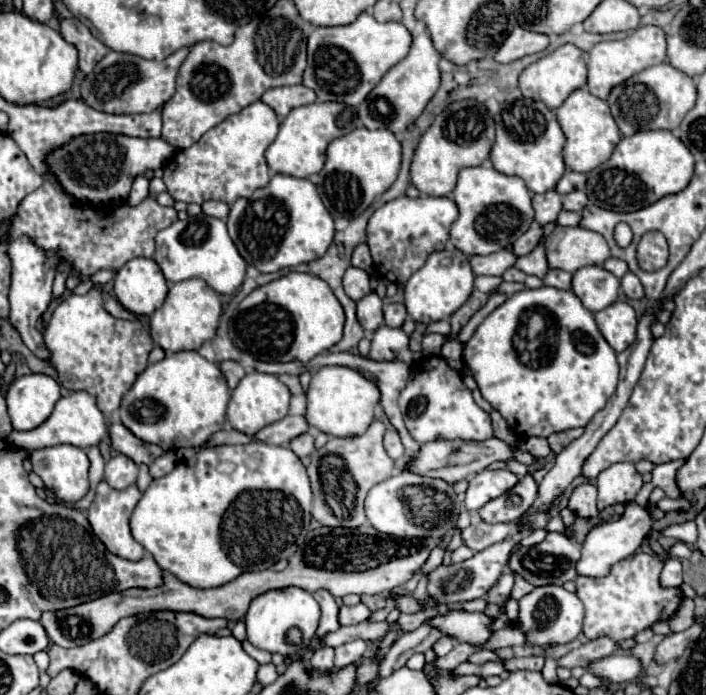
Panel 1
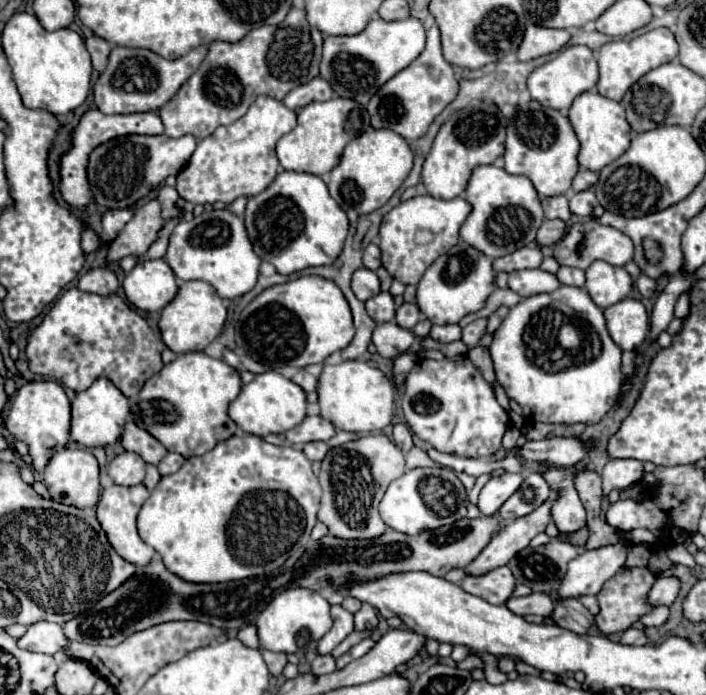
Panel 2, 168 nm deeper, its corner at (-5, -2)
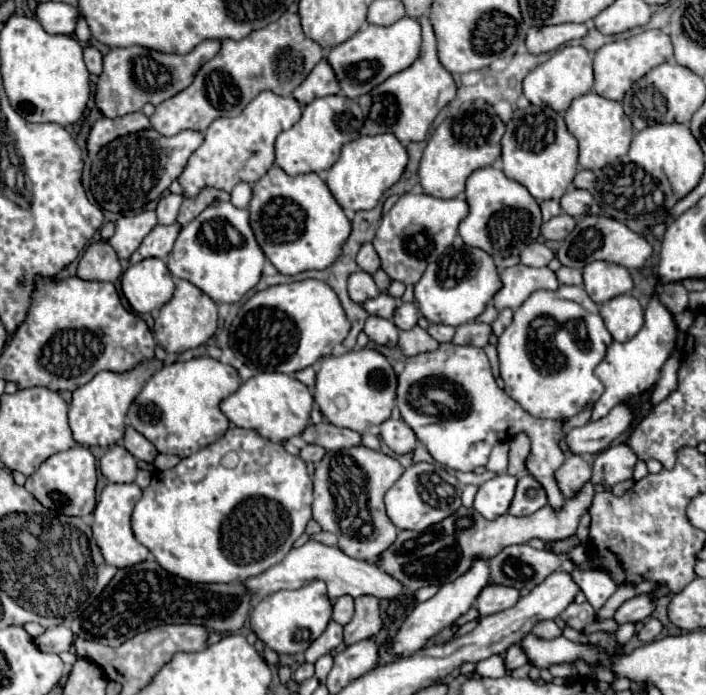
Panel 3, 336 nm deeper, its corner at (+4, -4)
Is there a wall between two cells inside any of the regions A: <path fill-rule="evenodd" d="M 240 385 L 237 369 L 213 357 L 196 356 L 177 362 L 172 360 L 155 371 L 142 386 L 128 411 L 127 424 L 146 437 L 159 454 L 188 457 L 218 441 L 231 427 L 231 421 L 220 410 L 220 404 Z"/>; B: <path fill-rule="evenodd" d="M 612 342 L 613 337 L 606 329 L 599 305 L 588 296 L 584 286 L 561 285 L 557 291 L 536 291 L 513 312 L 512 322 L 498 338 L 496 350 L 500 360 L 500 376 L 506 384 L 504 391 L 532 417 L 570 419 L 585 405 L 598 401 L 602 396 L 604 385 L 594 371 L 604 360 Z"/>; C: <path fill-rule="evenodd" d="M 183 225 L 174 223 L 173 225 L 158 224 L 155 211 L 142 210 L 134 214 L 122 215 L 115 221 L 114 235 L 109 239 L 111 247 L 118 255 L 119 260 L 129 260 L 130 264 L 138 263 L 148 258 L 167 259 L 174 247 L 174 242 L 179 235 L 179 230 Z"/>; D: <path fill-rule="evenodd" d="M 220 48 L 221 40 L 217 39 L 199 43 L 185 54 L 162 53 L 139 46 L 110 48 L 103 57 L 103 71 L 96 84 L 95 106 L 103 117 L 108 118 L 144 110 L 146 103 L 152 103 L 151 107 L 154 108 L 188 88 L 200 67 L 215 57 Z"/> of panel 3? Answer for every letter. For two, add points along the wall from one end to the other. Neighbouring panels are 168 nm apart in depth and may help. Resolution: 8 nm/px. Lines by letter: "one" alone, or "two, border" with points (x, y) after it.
A: one
B: one
C: two, border (157, 223), (141, 240), (129, 259)
D: one

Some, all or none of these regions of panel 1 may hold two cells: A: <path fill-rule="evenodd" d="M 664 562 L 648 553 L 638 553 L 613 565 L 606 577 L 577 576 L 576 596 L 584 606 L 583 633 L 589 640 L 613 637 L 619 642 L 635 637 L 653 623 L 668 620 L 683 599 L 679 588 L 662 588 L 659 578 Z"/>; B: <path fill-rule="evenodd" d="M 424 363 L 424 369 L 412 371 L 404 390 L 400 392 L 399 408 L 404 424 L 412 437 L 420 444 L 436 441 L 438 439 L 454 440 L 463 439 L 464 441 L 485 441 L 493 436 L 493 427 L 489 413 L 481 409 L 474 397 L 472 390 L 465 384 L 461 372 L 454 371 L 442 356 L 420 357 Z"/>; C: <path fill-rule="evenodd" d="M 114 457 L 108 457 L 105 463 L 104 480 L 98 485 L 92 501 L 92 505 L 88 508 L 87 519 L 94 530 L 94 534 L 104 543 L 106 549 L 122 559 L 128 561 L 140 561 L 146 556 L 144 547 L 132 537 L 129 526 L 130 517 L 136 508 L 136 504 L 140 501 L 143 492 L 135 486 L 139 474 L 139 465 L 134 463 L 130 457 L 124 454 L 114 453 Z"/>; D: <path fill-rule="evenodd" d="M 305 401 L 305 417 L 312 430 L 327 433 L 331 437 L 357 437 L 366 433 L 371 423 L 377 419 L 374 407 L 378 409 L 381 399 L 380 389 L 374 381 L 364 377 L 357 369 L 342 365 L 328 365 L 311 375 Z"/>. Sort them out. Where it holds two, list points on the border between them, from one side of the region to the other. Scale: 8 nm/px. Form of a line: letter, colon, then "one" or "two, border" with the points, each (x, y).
A: one
B: one
C: two, border (104, 480), (112, 487), (119, 489), (135, 486)
D: one

